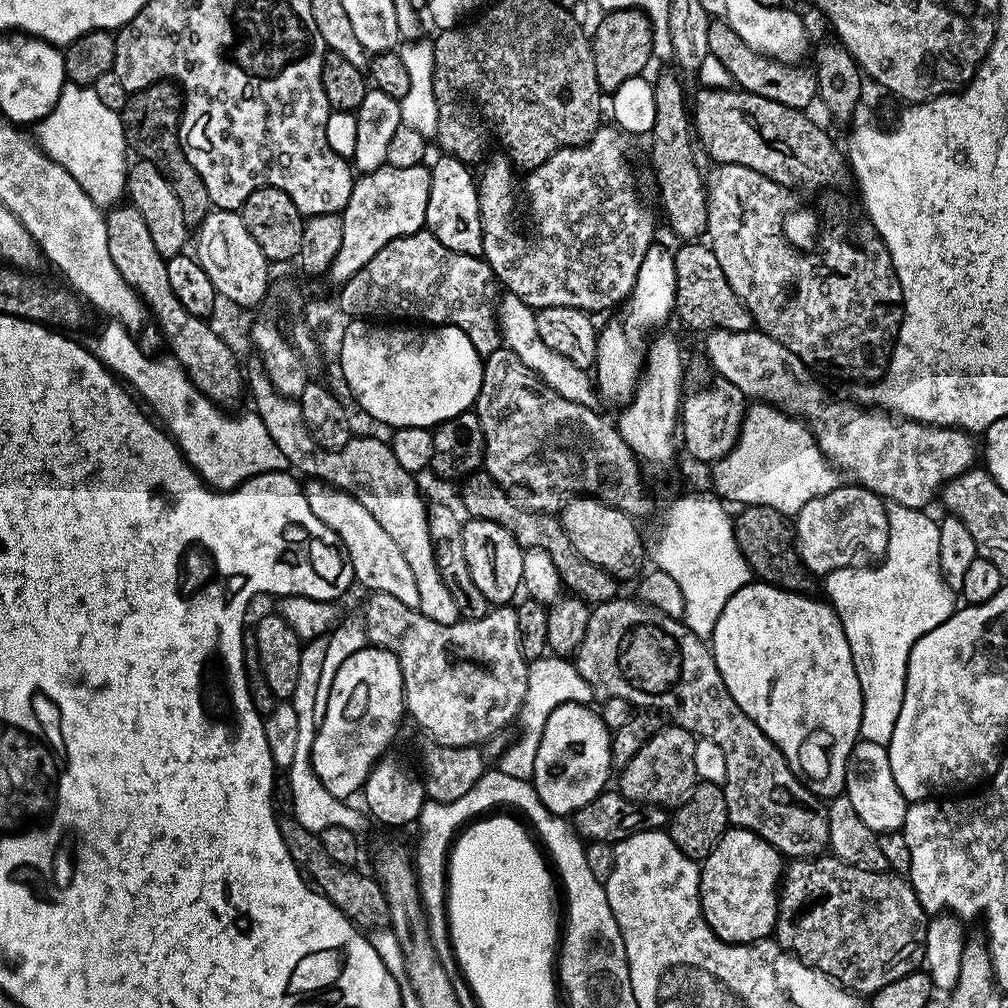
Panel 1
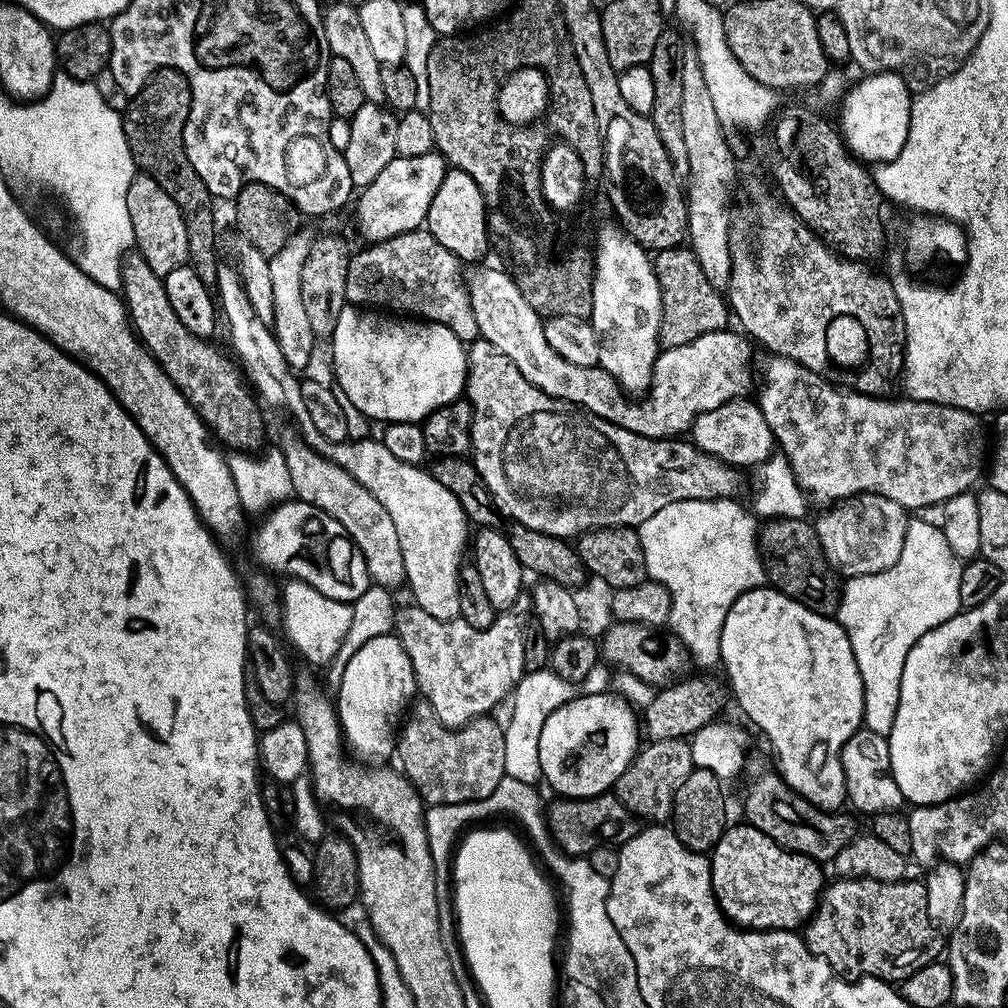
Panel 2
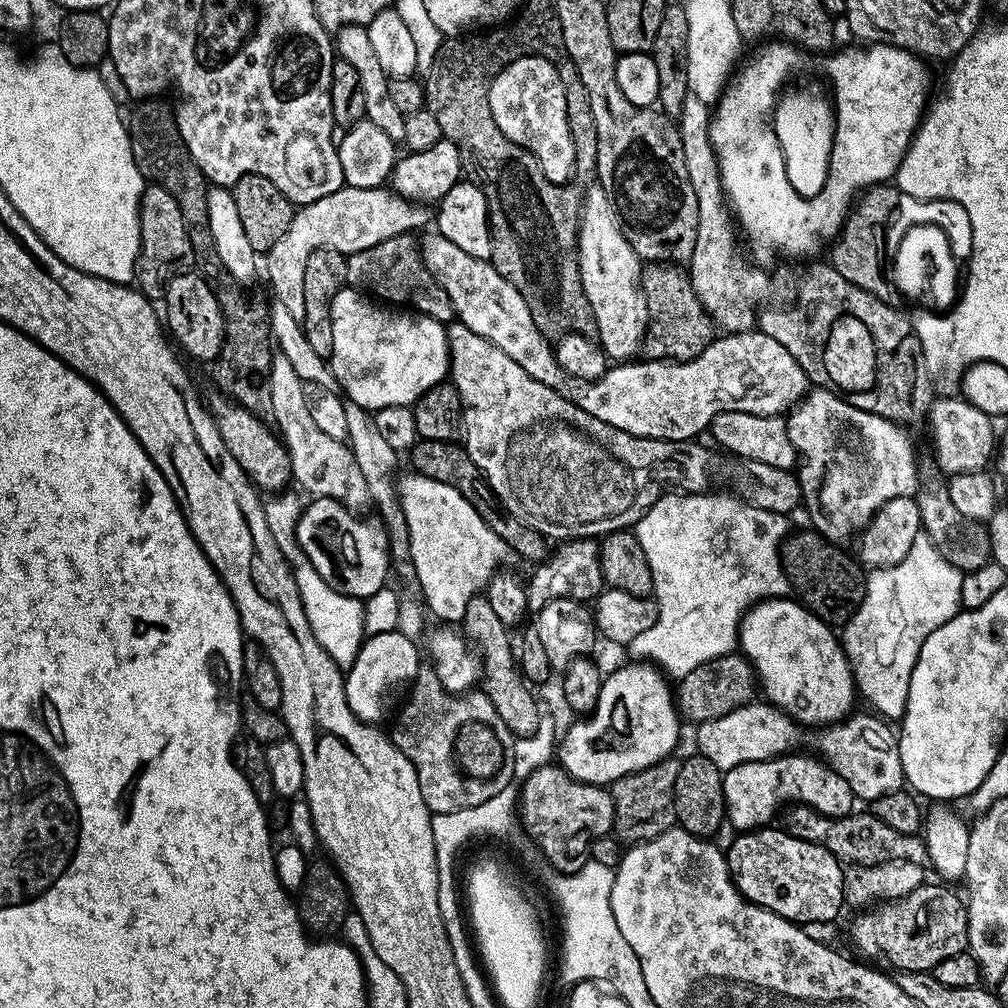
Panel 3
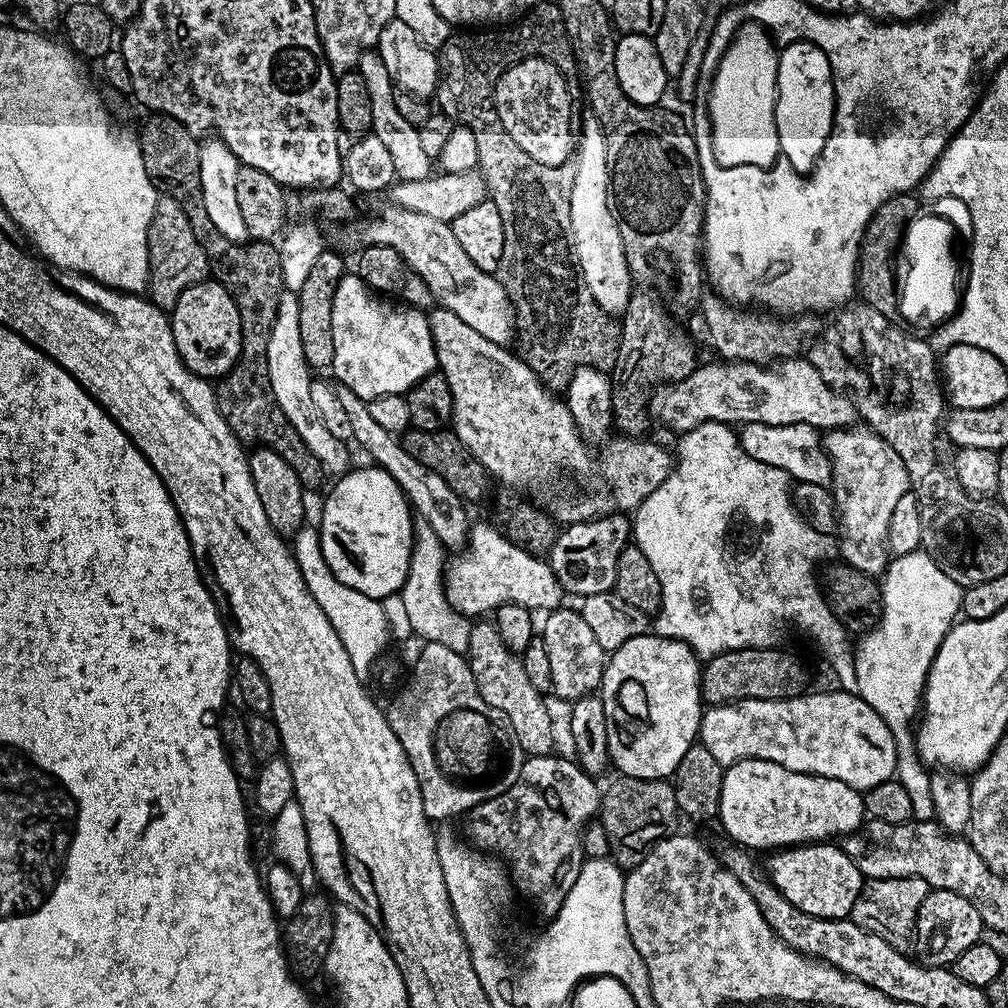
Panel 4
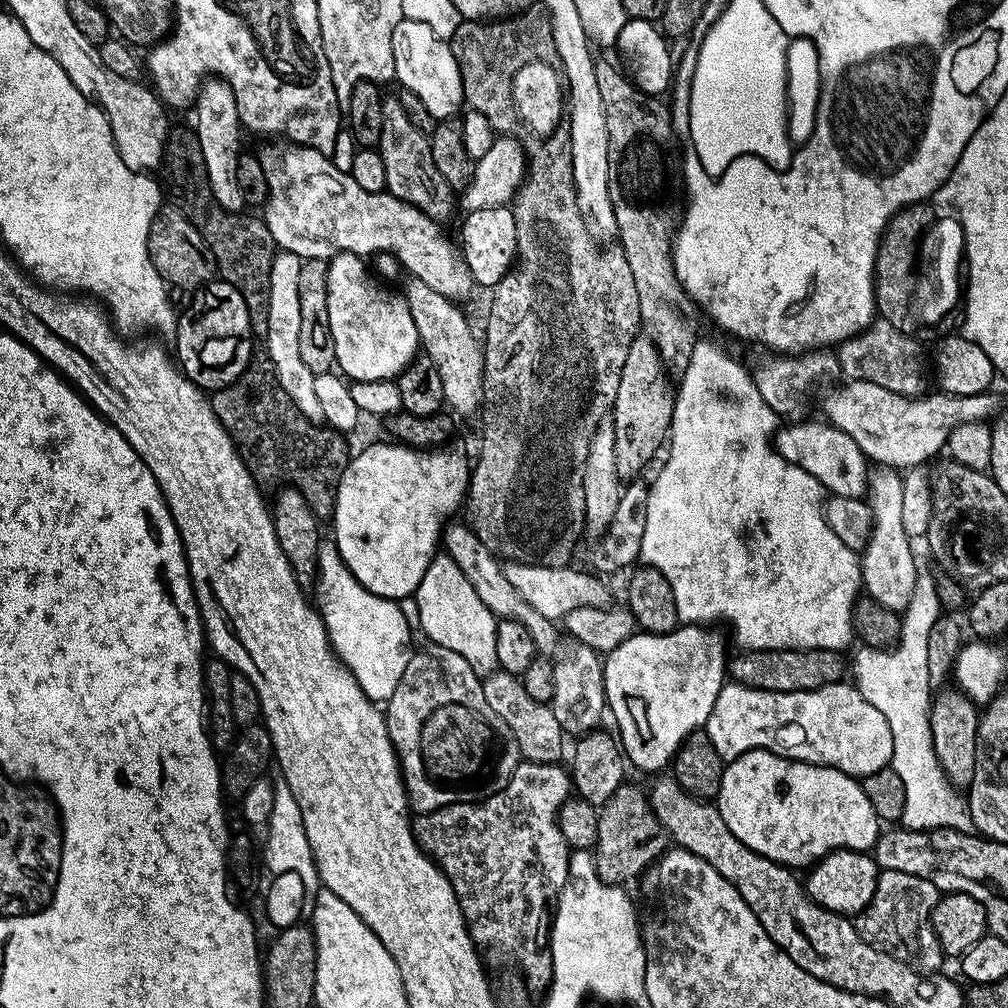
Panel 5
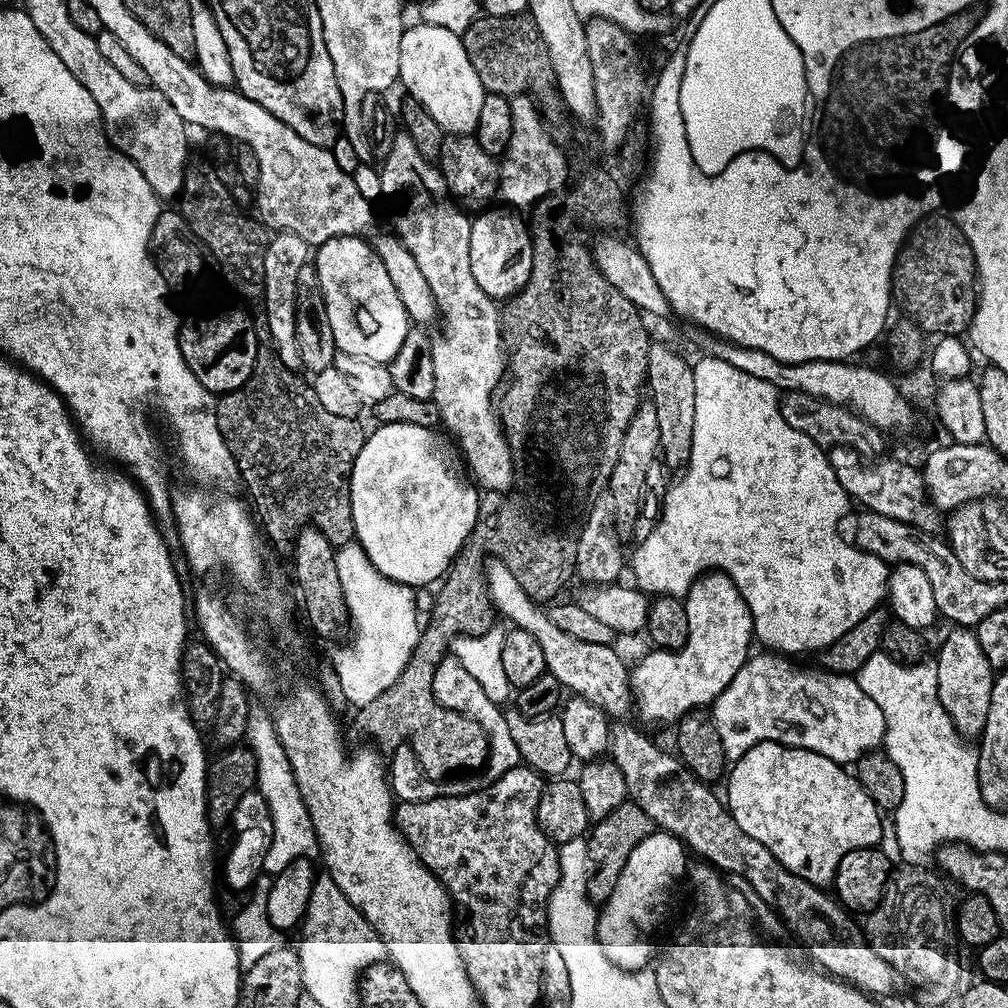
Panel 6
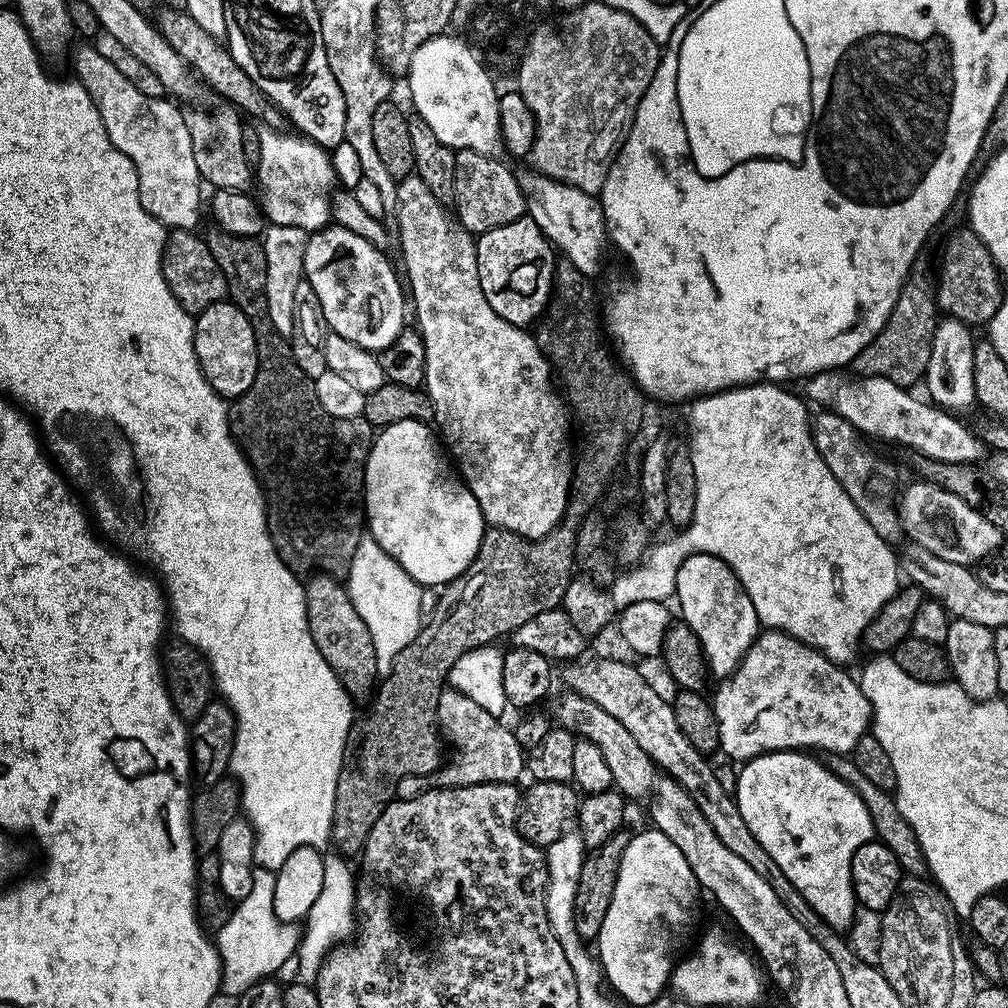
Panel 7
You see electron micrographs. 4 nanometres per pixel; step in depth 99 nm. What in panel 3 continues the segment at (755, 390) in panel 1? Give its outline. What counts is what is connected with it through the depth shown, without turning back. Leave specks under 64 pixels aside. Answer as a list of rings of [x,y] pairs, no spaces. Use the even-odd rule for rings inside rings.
[[[819,386],[813,387],[808,395],[791,409],[786,416],[786,427],[790,442],[796,447],[797,457],[802,458],[798,464],[798,479],[800,482],[800,494],[802,497],[802,506],[808,511],[808,519],[811,527],[820,535],[825,536],[827,540],[833,542],[845,542],[857,535],[861,530],[868,527],[872,521],[872,516],[883,504],[890,502],[890,498],[902,498],[903,496],[916,496],[918,492],[918,483],[916,484],[916,452],[912,449],[912,440],[908,437],[909,429],[907,427],[895,424],[892,420],[882,418],[878,414],[870,414],[866,410],[858,410],[858,406],[850,406],[841,396],[835,392],[828,391],[827,388]],[[948,394],[943,398],[933,399],[932,408],[926,417],[926,424],[932,427],[932,448],[936,451],[936,460],[940,463],[941,470],[948,472],[949,477],[957,476],[959,472],[982,472],[989,467],[988,459],[990,461],[993,459],[998,448],[998,432],[992,429],[993,417],[978,410],[968,400]]]

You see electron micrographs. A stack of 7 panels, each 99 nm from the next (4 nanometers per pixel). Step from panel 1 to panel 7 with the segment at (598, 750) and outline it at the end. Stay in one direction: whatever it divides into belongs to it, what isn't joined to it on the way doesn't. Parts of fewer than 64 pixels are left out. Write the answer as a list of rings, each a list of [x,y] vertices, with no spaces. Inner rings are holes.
[[[701,552],[688,555],[685,562],[682,562],[682,566],[678,568],[675,586],[675,599],[680,606],[681,619],[702,642],[709,673],[715,679],[727,679],[736,671],[741,658],[759,636],[762,626],[748,593],[743,590],[740,580],[728,564],[717,556]]]

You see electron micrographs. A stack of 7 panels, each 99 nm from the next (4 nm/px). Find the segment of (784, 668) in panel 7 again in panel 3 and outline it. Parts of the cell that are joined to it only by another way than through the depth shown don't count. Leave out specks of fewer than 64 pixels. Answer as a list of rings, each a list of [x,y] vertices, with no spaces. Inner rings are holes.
[[[753,702],[726,714],[722,718],[708,720],[696,731],[699,755],[705,756],[714,766],[727,770],[739,764],[749,764],[759,760],[774,760],[778,756],[791,753],[796,744],[796,724],[779,707]],[[876,714],[852,715],[845,715],[843,720],[819,729],[820,737],[816,744],[820,747],[819,755],[824,763],[848,783],[857,801],[870,802],[874,798],[882,798],[882,794],[901,791],[906,781],[900,761],[900,741],[893,725]]]

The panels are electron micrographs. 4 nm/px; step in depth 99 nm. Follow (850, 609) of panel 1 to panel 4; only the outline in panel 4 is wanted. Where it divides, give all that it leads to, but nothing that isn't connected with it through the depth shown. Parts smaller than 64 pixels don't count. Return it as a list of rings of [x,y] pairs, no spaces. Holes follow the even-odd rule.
[[[917,550],[905,556],[897,556],[889,563],[882,577],[880,619],[876,627],[869,628],[859,637],[860,644],[858,640],[854,648],[855,691],[878,713],[882,722],[890,726],[894,734],[895,779],[906,786],[912,803],[912,814],[917,820],[931,820],[934,813],[930,794],[932,776],[916,750],[914,721],[922,704],[924,683],[932,659],[936,657],[944,635],[961,615],[963,603],[964,594],[960,584],[954,582],[954,578],[946,578],[946,574],[930,559],[927,552]]]

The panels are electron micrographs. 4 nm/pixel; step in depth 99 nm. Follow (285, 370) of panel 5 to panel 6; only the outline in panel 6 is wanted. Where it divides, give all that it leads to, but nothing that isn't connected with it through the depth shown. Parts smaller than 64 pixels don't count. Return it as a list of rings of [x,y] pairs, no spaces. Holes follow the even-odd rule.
[[[277,231],[266,246],[266,286],[262,301],[268,319],[267,328],[272,335],[271,343],[287,368],[301,367],[296,337],[296,291],[298,290],[298,270],[309,263],[310,247],[306,241],[290,232]]]

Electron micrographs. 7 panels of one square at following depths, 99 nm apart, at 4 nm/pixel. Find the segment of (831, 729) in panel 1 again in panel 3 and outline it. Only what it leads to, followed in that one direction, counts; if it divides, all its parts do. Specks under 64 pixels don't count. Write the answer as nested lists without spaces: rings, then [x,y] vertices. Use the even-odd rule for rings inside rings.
[[[773,598],[761,600],[752,605],[740,621],[739,651],[756,669],[756,678],[761,689],[768,692],[780,692],[779,703],[793,704],[800,708],[804,716],[815,726],[827,726],[835,721],[843,720],[849,711],[848,703],[857,699],[858,689],[852,679],[852,668],[848,665],[848,657],[844,654],[843,643],[838,639],[831,627],[819,620],[809,608],[792,598]],[[785,754],[774,760],[739,764],[723,773],[724,815],[729,825],[733,824],[736,830],[755,830],[771,825],[772,815],[781,811],[780,804],[788,806],[793,802],[805,804],[823,816],[846,816],[853,811],[850,786],[835,770],[815,755],[796,755]]]

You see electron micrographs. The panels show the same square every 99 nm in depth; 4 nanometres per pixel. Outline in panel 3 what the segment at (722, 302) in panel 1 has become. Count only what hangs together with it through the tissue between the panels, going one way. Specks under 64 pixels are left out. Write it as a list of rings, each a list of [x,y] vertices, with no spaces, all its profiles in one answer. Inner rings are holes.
[[[648,262],[640,270],[640,288],[648,300],[648,329],[644,332],[642,352],[650,360],[693,360],[714,339],[712,317],[698,302],[687,271],[675,264]]]

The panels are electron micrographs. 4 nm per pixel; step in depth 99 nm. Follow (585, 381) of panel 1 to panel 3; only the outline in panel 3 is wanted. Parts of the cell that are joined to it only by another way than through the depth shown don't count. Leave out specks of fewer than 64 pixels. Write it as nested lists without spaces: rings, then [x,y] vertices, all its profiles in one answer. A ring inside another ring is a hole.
[[[431,234],[425,240],[419,241],[420,251],[424,258],[426,270],[446,290],[446,294],[452,303],[452,310],[455,319],[461,324],[465,324],[474,334],[486,338],[498,350],[510,354],[530,378],[542,382],[542,386],[550,386],[555,392],[566,393],[570,402],[577,404],[586,414],[614,426],[618,430],[626,430],[626,434],[634,434],[642,438],[651,440],[692,440],[699,432],[707,433],[712,426],[712,420],[718,418],[718,414],[723,412],[741,412],[742,414],[758,414],[759,416],[779,417],[796,407],[810,391],[810,381],[794,362],[794,354],[782,346],[782,342],[774,342],[770,334],[753,330],[751,332],[738,332],[735,334],[720,334],[713,339],[702,354],[693,360],[650,360],[641,359],[641,364],[637,362],[620,362],[615,366],[609,367],[601,380],[574,380],[565,374],[562,366],[558,366],[553,345],[534,326],[534,318],[530,314],[530,306],[498,274],[498,270],[491,262],[486,260],[475,260],[466,254],[466,250],[454,246],[446,237],[439,234]]]

